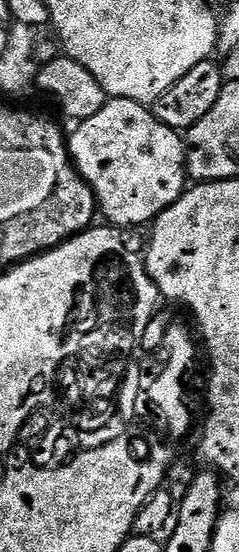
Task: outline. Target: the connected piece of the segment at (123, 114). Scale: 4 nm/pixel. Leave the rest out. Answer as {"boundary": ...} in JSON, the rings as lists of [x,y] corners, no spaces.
{"boundary":[[[106,99],[99,114],[80,121],[67,140],[67,152],[73,155],[72,163],[81,177],[93,187],[97,196],[100,215],[106,216],[110,225],[121,230],[129,230],[132,224],[145,224],[157,219],[157,215],[167,210],[180,198],[187,188],[185,166],[185,142],[182,133],[176,128],[159,122],[146,105],[134,100]]]}

